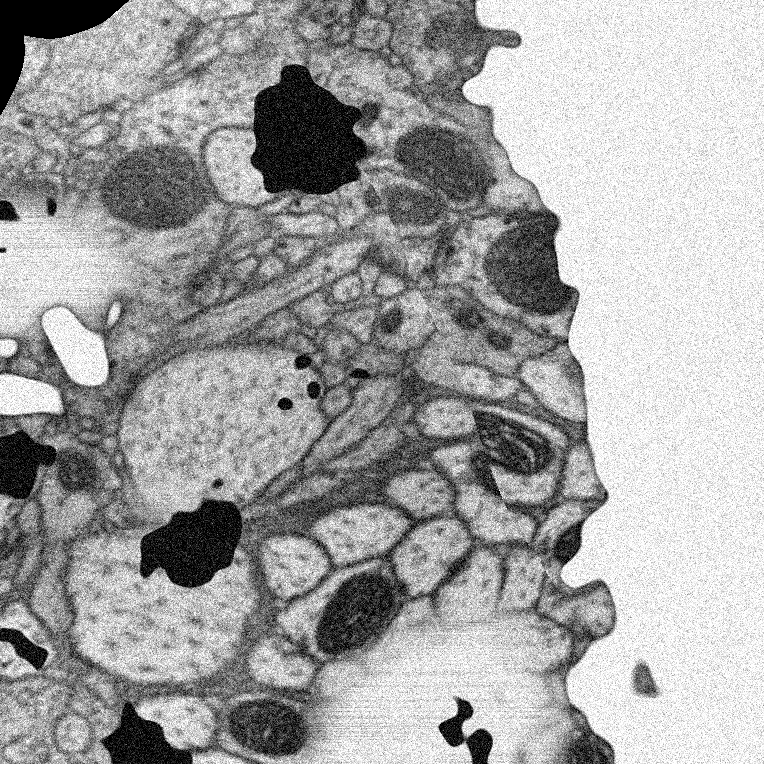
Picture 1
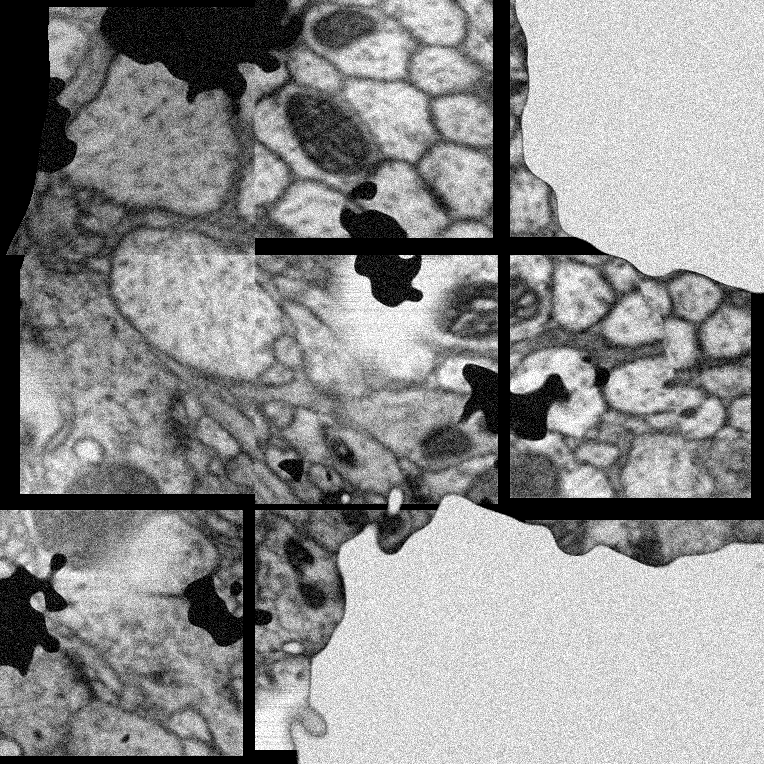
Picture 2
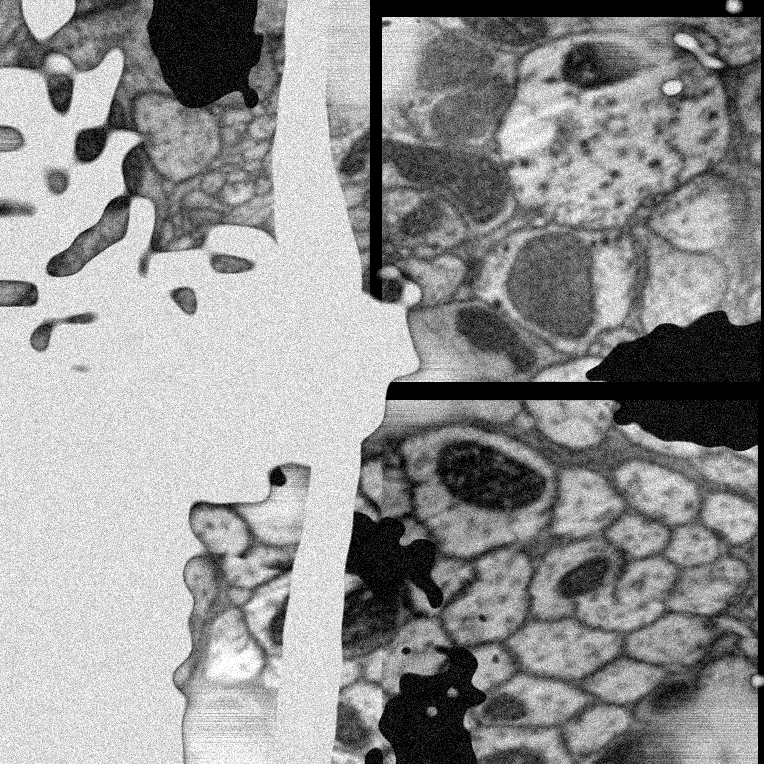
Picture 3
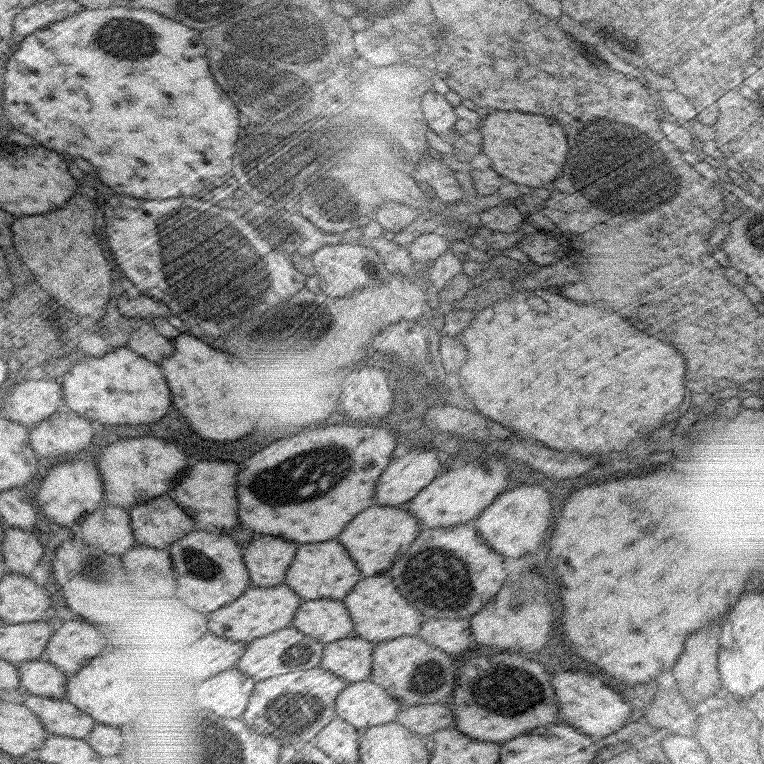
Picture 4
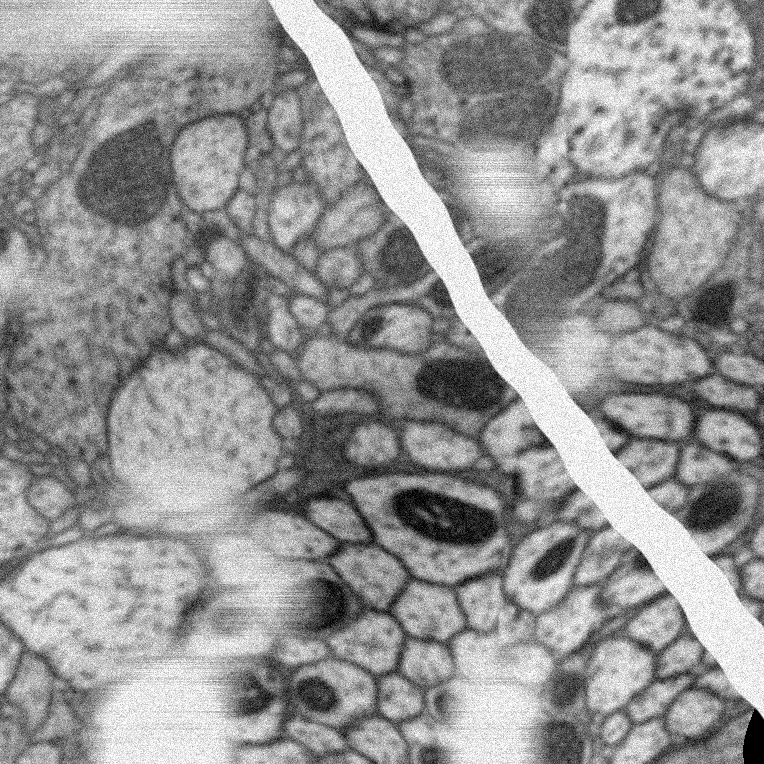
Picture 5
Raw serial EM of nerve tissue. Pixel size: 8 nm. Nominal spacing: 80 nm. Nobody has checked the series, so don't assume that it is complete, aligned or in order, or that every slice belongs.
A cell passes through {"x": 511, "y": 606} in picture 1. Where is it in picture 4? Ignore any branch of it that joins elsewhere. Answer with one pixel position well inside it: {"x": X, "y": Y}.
{"x": 268, "y": 557}

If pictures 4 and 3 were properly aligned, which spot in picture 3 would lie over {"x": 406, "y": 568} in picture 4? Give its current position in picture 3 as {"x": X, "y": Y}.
{"x": 390, "y": 605}

